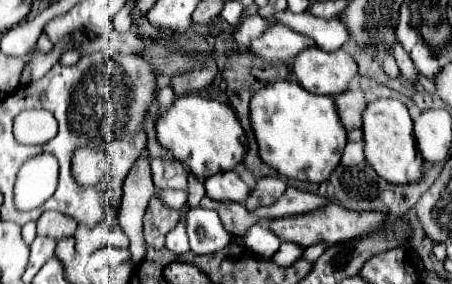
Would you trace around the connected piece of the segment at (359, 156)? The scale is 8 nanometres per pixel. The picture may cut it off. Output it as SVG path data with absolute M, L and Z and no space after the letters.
M349 141L341 155L341 165L357 165L365 159L363 155L363 141Z

